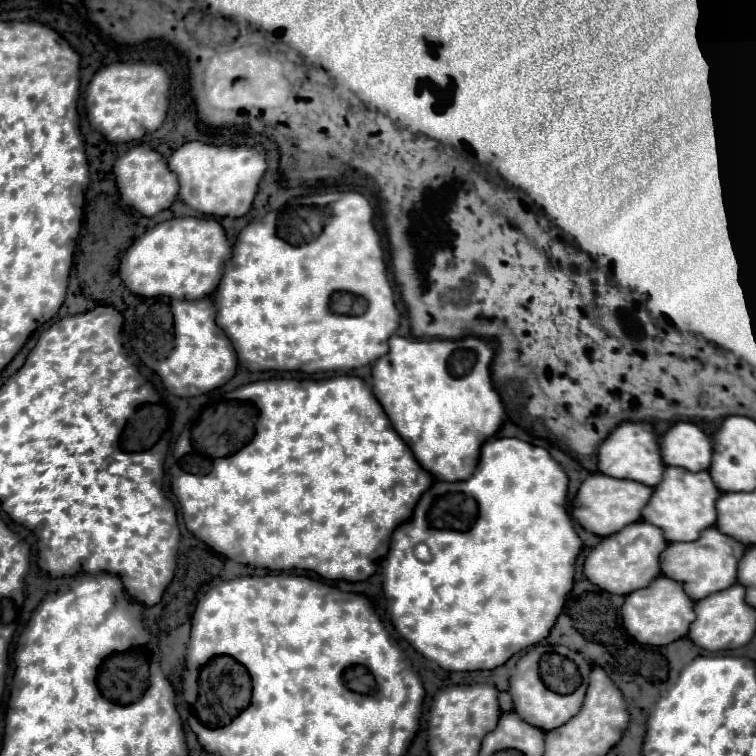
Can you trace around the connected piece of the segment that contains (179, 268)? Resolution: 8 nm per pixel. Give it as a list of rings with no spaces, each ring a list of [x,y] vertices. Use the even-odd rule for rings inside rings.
[[[174,218],[144,232],[124,252],[118,274],[126,288],[136,296],[168,296],[198,300],[210,296],[220,282],[224,262],[232,248],[222,226],[208,218]]]

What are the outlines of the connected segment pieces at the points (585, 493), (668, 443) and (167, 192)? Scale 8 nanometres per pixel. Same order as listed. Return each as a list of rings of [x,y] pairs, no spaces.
[[[590,474],[578,488],[574,500],[572,500],[572,516],[574,520],[588,532],[596,534],[596,536],[610,536],[614,532],[618,532],[620,528],[638,522],[640,520],[640,512],[646,506],[646,502],[652,496],[652,488],[644,486],[640,482],[634,480],[618,480],[618,478],[610,478],[606,474]]]
[[[676,422],[660,438],[660,456],[666,466],[680,466],[690,472],[710,468],[712,440],[692,422]]]
[[[134,146],[126,154],[122,154],[114,162],[114,176],[116,176],[116,186],[122,202],[138,210],[142,216],[154,216],[170,208],[170,204],[178,194],[176,176],[168,170],[164,158],[148,146]]]

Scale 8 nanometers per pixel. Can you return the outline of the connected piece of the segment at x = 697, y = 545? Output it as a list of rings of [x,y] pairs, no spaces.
[[[706,528],[698,540],[694,542],[674,542],[668,544],[668,548],[660,556],[660,570],[664,576],[684,584],[686,594],[698,602],[714,592],[726,590],[736,584],[736,566],[742,558],[746,546],[736,542],[734,538],[728,538],[720,534],[716,528]]]

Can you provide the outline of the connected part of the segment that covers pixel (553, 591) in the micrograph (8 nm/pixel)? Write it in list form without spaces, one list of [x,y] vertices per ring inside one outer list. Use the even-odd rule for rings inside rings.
[[[496,438],[488,440],[482,450],[480,450],[480,460],[478,466],[472,474],[472,478],[462,480],[462,482],[434,482],[428,492],[420,498],[420,504],[414,508],[412,520],[400,524],[396,532],[392,534],[392,548],[388,550],[388,556],[380,560],[380,570],[384,576],[382,590],[384,598],[388,602],[388,614],[392,622],[402,630],[402,636],[410,642],[410,646],[420,652],[424,658],[436,662],[440,668],[448,672],[474,672],[474,670],[494,670],[496,666],[502,666],[508,658],[512,658],[516,652],[538,644],[544,640],[554,626],[558,614],[564,608],[564,602],[572,590],[574,582],[574,562],[580,552],[580,538],[570,522],[570,516],[566,512],[566,492],[568,492],[568,476],[560,468],[558,462],[552,460],[552,456],[538,446],[532,446],[528,442],[522,442],[518,438]],[[424,542],[430,548],[432,560],[430,562],[420,562],[414,556],[414,546]]]

